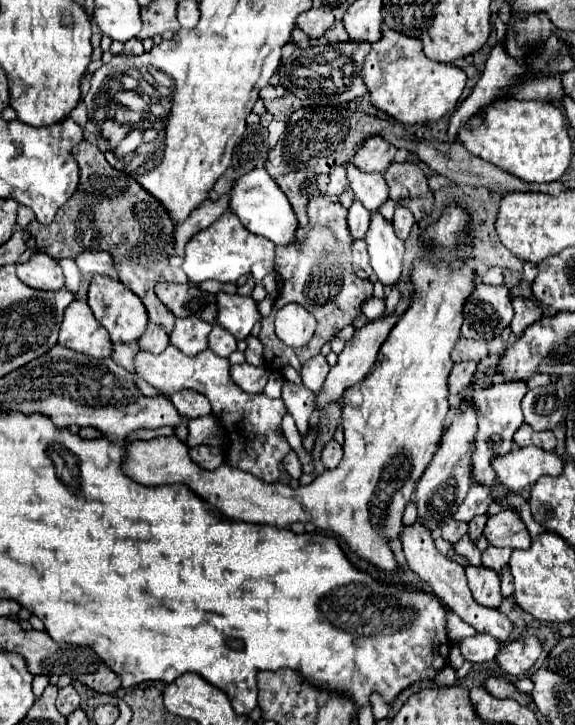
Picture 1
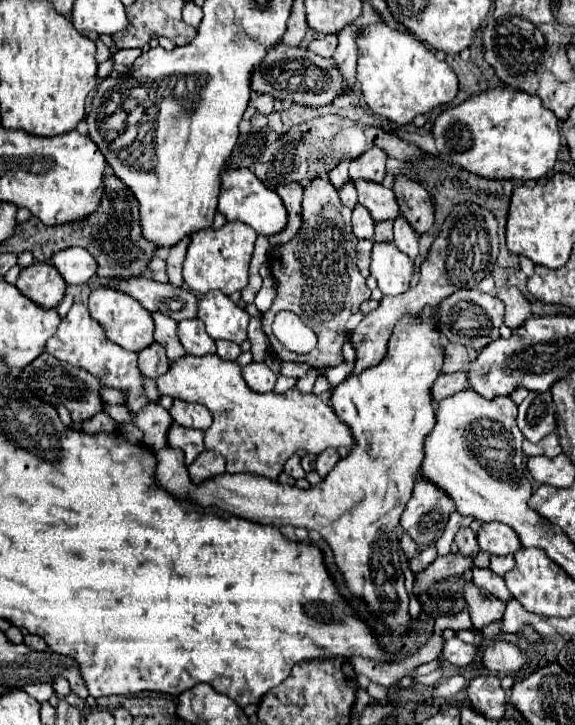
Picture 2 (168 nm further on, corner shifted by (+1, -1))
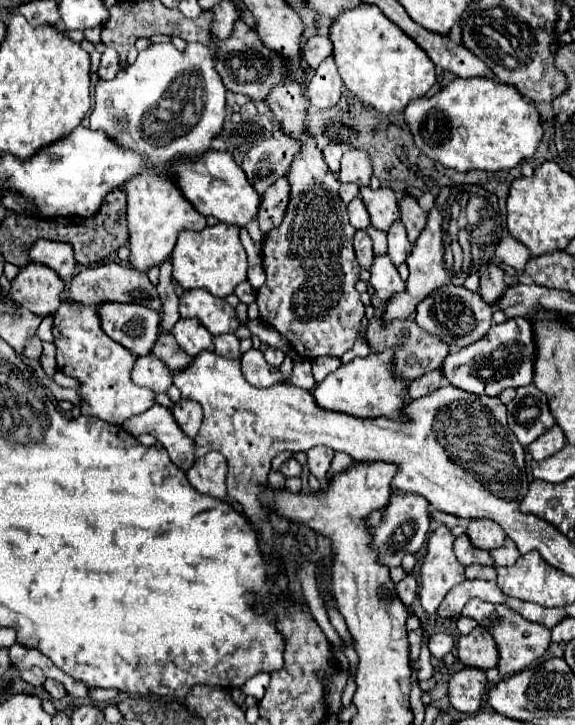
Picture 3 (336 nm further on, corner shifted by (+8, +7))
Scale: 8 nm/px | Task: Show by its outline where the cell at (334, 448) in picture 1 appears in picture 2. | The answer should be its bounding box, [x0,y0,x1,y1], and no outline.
[314,449,340,479]

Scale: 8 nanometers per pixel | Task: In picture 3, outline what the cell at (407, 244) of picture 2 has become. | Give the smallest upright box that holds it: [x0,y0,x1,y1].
[387,219,413,267]

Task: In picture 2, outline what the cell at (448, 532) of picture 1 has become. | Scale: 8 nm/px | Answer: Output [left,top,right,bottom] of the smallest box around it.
[456,527,480,559]

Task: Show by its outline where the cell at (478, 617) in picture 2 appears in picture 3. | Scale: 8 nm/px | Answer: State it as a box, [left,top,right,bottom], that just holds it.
[461,599,551,677]

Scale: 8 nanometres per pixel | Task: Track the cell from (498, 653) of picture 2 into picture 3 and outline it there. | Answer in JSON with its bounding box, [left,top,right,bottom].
[457,627,499,669]

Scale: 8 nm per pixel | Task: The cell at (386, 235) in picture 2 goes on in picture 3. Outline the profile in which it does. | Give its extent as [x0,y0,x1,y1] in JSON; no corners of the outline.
[367,227,387,253]

